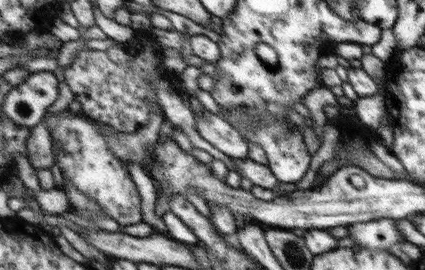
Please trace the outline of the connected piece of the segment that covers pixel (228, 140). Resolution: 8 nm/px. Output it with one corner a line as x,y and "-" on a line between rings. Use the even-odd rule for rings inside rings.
205,110
203,117
195,117
195,124
201,137
229,158
249,158
247,139
241,137
241,133
221,117

